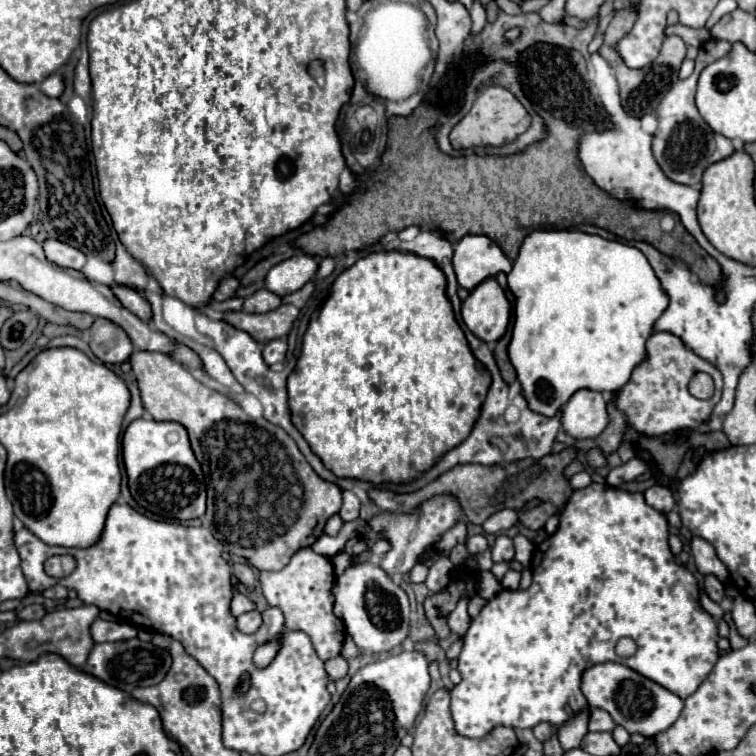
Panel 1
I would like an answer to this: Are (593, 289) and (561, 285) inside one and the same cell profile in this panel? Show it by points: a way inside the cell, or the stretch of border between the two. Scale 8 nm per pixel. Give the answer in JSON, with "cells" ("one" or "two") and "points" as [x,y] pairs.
{"cells":"one","points":[[593,287]]}

